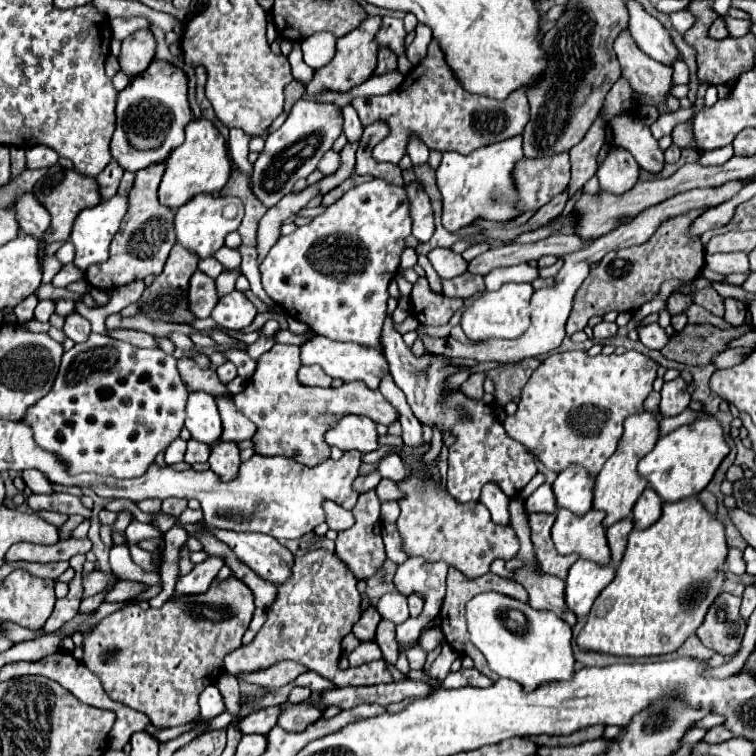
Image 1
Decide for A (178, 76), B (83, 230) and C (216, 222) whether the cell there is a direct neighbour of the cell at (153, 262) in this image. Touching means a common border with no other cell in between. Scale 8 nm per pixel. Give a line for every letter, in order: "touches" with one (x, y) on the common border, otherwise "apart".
A: touches (150, 165)
B: touches (112, 238)
C: touches (174, 227)

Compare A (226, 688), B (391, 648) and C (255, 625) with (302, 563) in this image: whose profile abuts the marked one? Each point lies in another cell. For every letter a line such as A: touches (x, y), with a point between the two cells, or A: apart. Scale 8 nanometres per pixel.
A: touches (230, 673)
B: touches (386, 662)
C: touches (264, 622)

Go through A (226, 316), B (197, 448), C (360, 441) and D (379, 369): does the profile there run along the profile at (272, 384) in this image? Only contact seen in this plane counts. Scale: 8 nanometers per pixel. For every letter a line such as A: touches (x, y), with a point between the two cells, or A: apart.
A: apart
B: apart
C: touches (340, 418)
D: touches (363, 384)

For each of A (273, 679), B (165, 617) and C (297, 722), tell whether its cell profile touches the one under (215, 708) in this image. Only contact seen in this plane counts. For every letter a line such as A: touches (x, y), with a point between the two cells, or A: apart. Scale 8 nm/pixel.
A: apart
B: touches (199, 695)
C: apart

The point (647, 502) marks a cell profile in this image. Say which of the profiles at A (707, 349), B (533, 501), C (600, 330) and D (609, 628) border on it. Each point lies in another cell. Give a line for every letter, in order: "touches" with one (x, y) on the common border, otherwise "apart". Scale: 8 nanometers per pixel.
A: apart
B: apart
C: apart
D: touches (654, 522)

